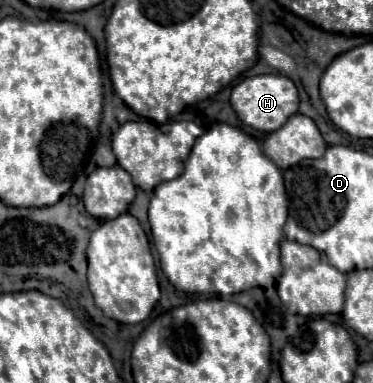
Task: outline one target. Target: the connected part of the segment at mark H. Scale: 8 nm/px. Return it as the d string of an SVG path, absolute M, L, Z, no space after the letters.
M255 75L255 77L243 79L233 89L231 107L245 125L249 125L249 127L253 127L261 133L271 133L271 131L277 131L293 113L297 113L299 95L297 95L295 83L289 77L283 77L283 75Z

